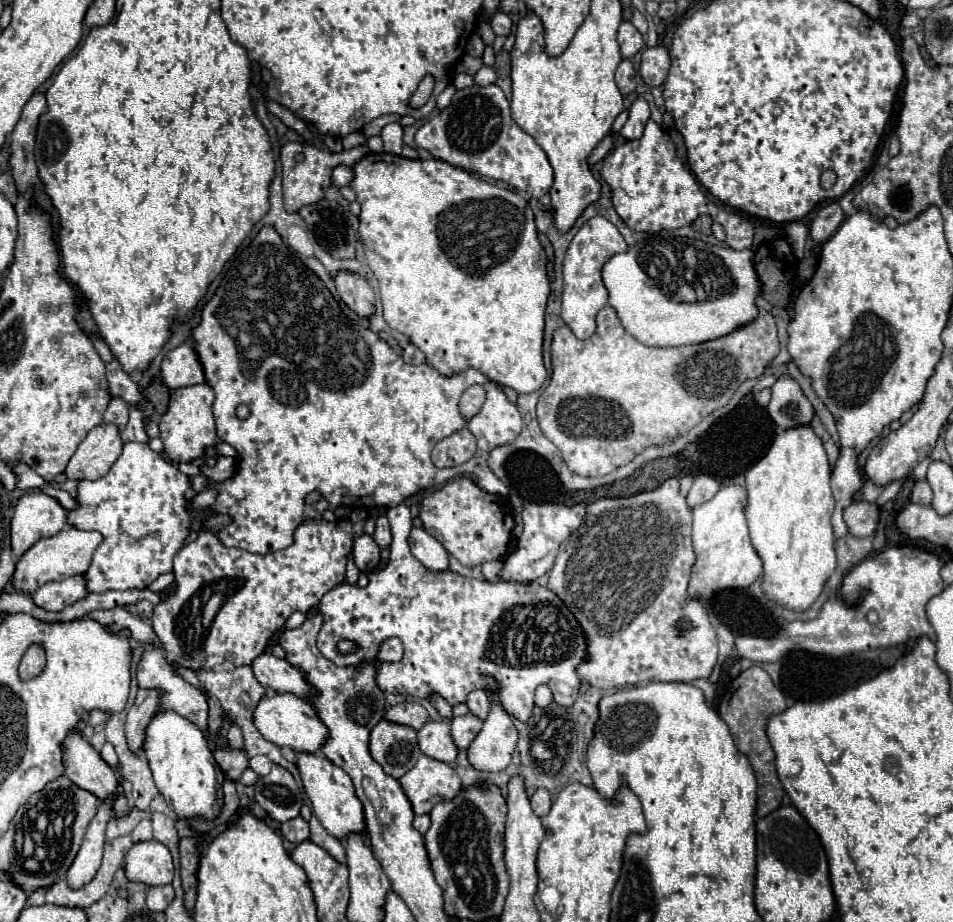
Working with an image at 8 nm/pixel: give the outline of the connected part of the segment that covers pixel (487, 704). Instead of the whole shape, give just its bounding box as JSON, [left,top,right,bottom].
[465,691,491,721]

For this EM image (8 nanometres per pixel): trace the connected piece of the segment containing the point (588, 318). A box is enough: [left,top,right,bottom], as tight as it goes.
[561,217,627,339]

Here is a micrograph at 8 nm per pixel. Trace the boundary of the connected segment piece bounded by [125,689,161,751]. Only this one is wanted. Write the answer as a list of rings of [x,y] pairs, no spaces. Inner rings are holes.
[[[139,689],[137,691],[137,699],[135,699],[133,707],[129,709],[127,723],[125,723],[127,743],[133,751],[139,751],[143,747],[143,731],[145,731],[147,723],[151,721],[151,717],[155,715],[155,711],[159,709],[159,697],[161,697],[161,691],[157,691],[157,689]]]

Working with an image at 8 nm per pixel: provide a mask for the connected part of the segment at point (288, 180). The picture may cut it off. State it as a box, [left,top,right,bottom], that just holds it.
[281,143,365,213]

